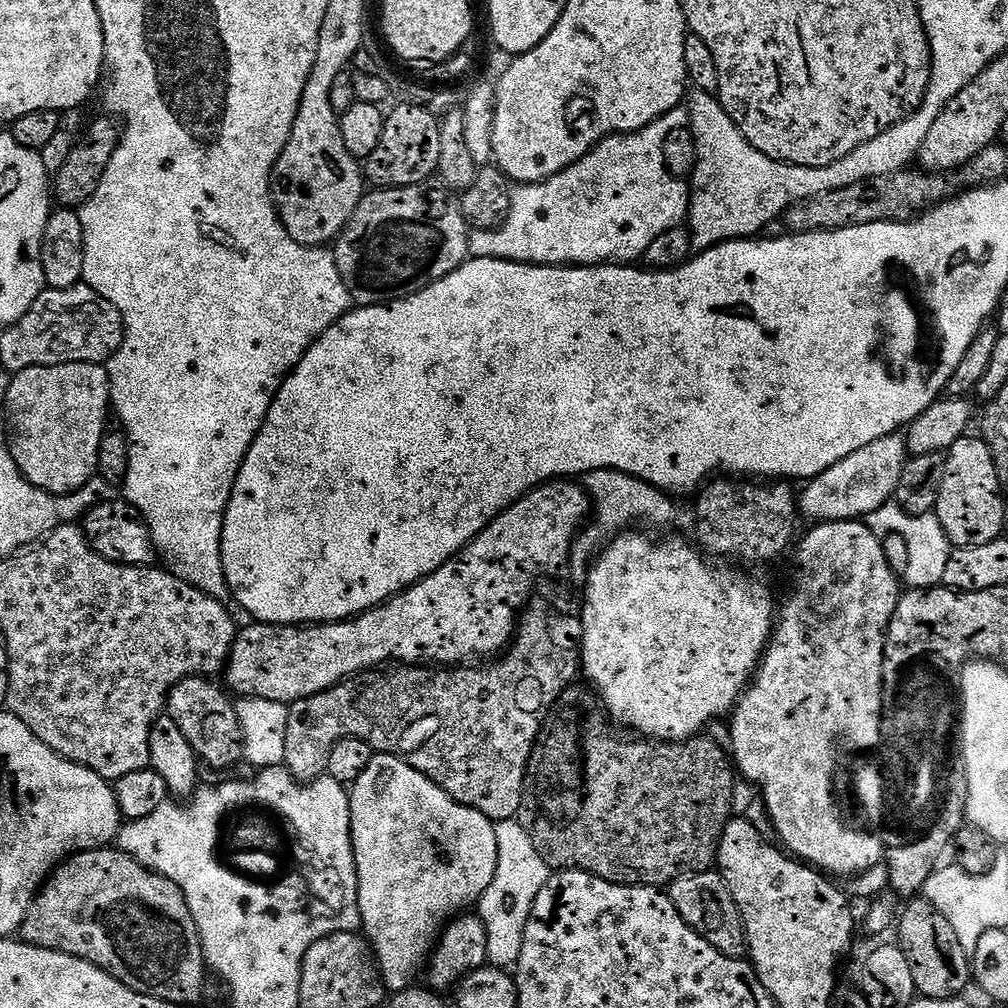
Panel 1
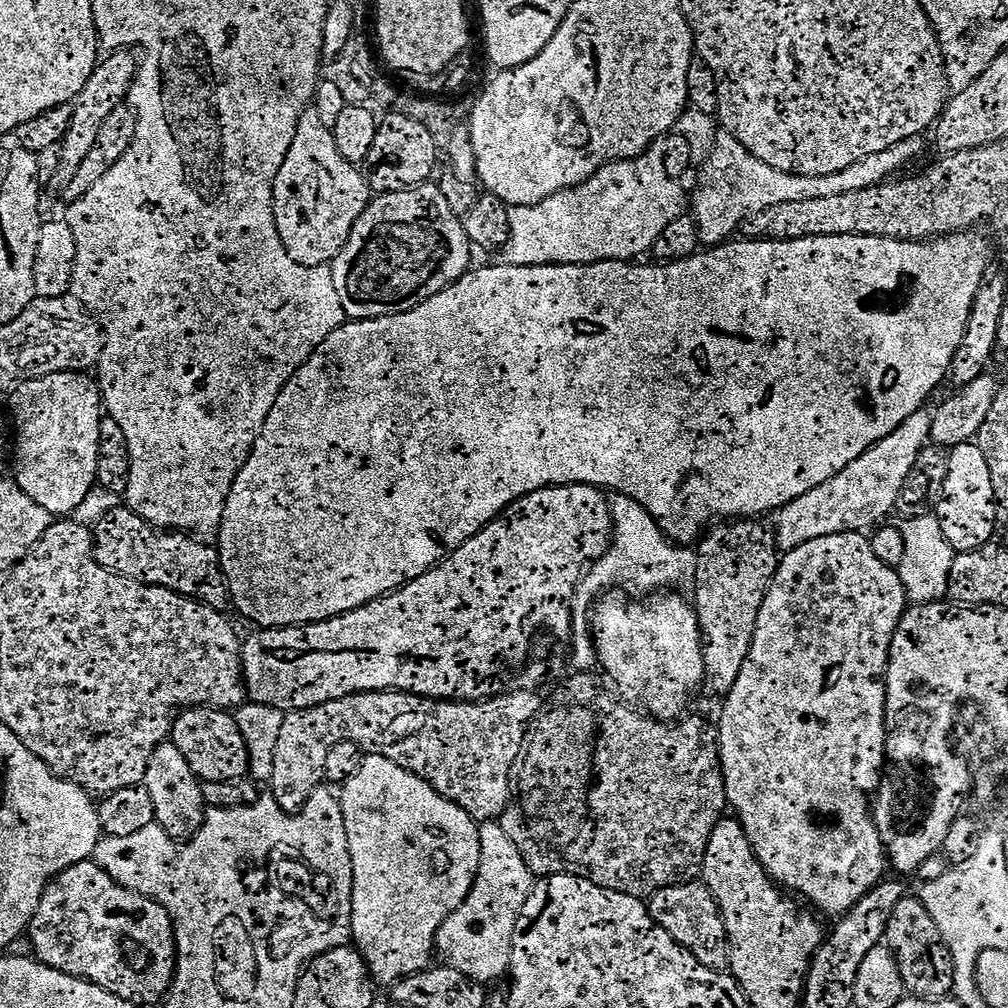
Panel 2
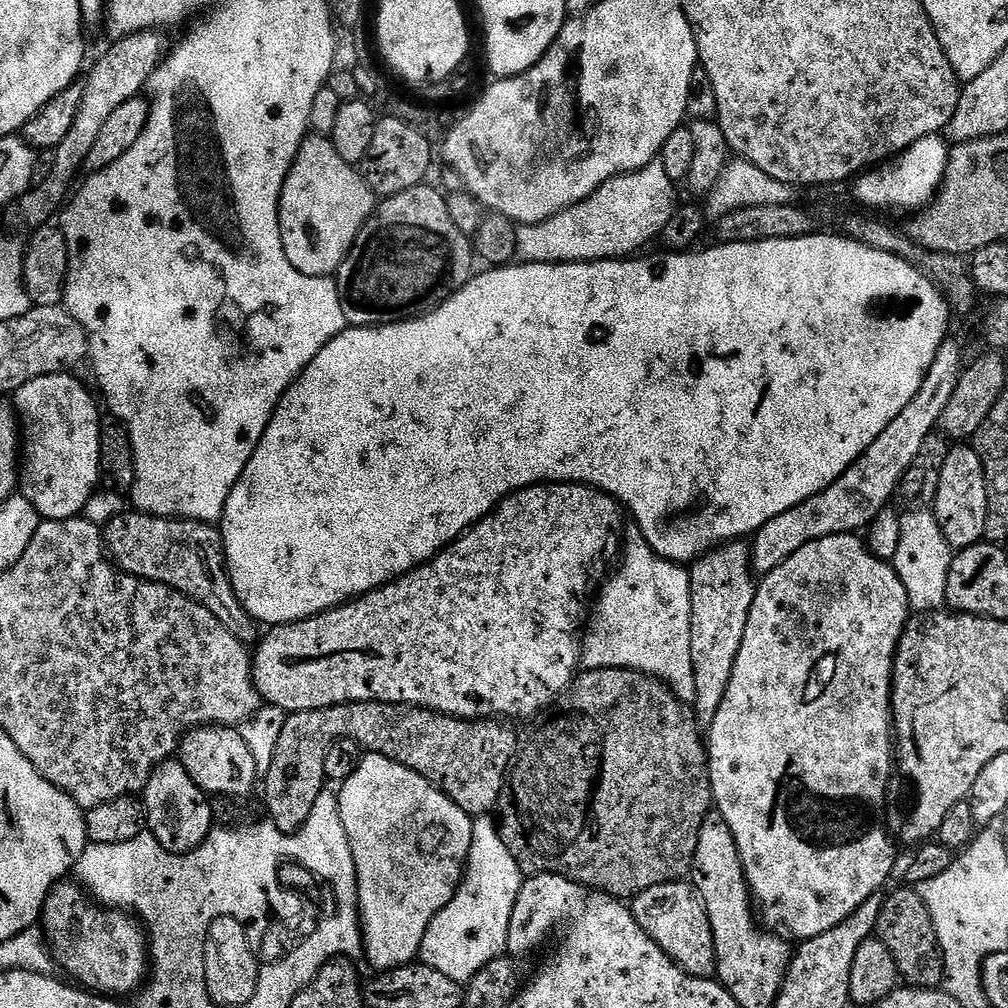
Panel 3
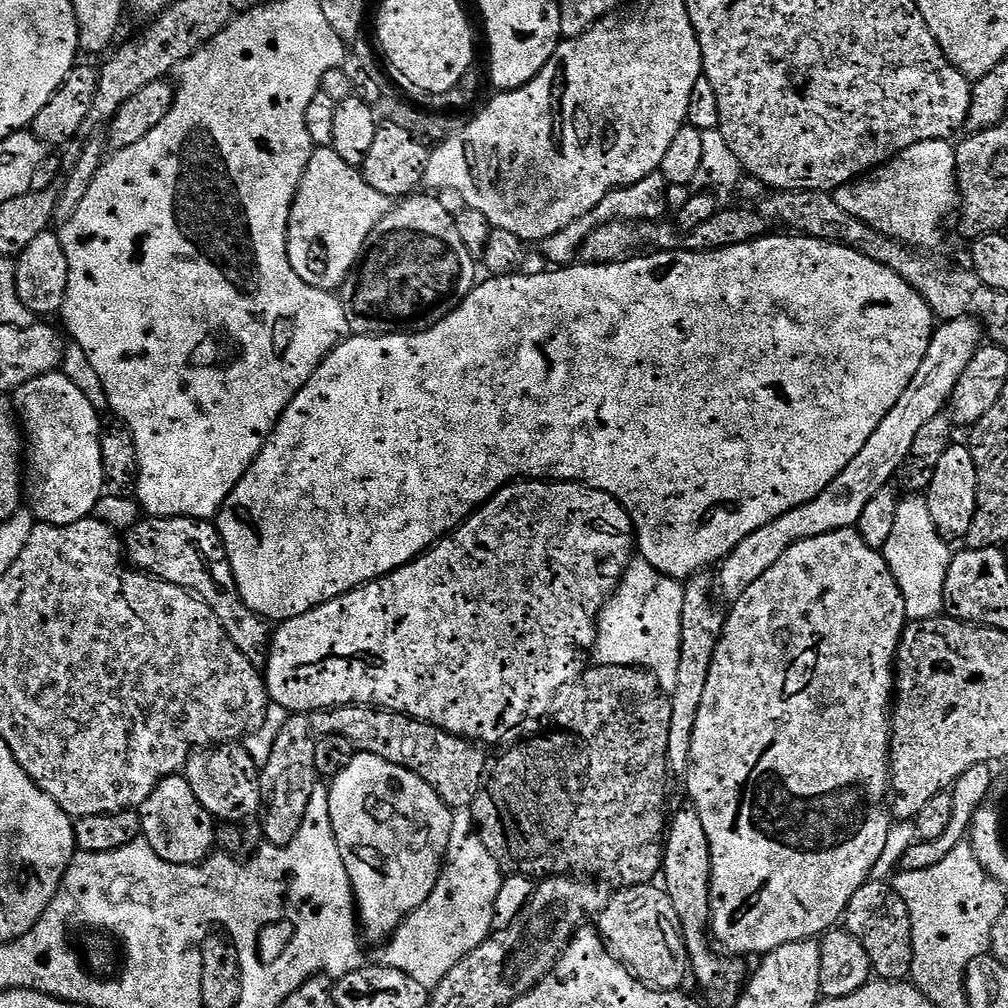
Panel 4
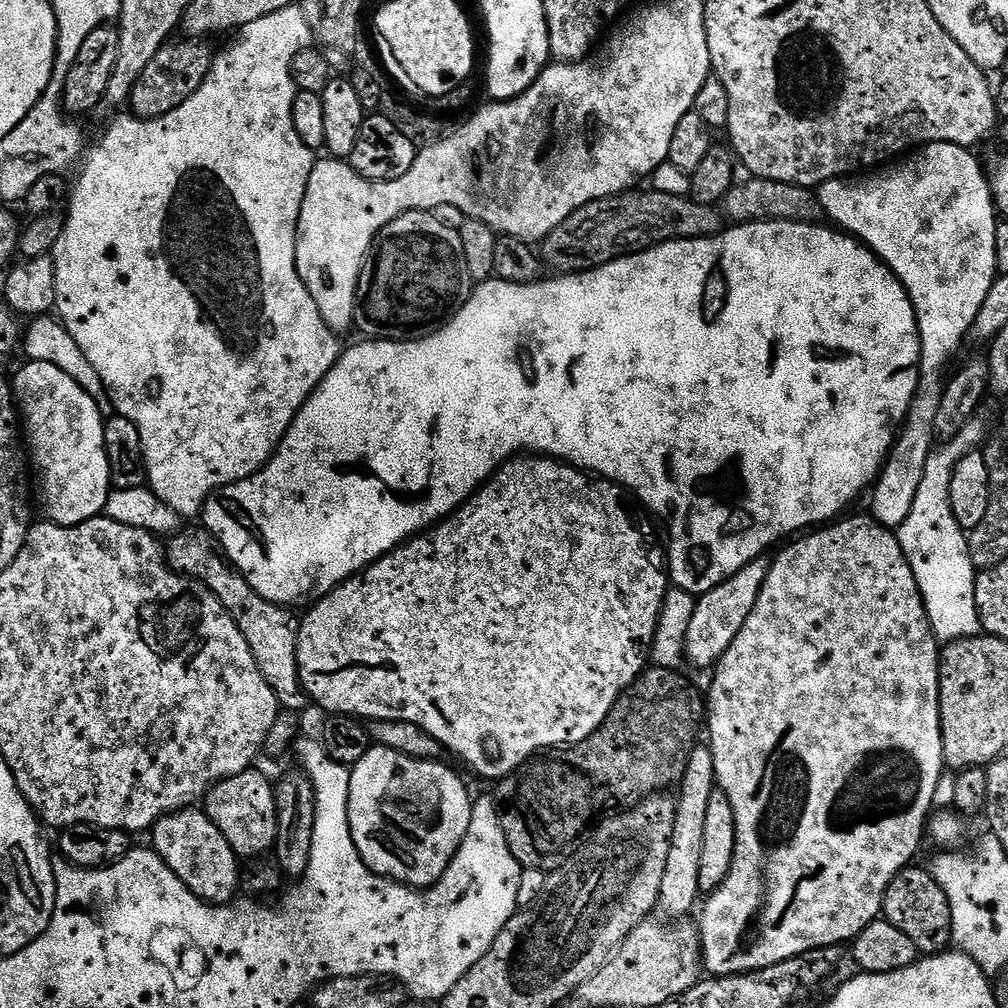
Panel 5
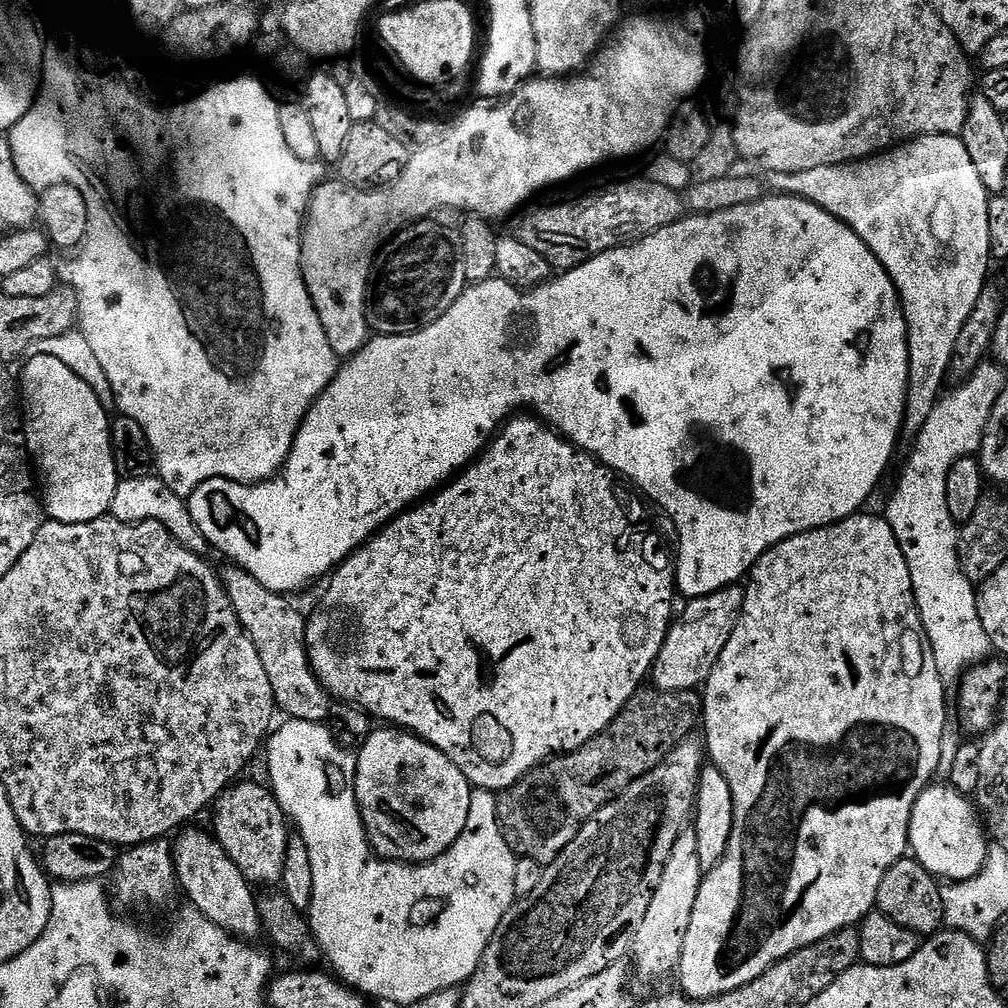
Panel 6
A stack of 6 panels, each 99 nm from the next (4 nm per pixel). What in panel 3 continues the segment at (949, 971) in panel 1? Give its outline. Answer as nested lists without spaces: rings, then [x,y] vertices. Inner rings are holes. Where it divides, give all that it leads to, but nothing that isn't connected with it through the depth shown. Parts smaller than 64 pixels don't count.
[[[901,886],[897,892],[892,892],[883,897],[876,923],[875,935],[890,950],[890,954],[896,963],[896,969],[900,972],[903,983],[913,988],[936,990],[941,987],[944,978],[944,960],[940,951],[939,940],[936,937],[934,922],[931,920],[930,910],[922,900],[917,889],[912,886]]]

